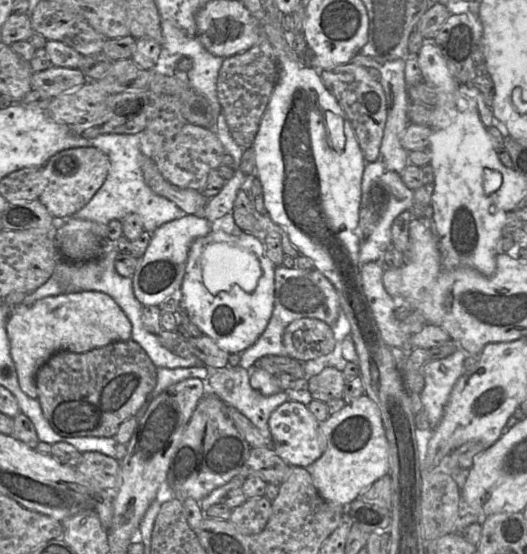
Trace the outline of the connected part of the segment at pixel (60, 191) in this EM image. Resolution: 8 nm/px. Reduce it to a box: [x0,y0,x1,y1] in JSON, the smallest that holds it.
[39,147,110,218]

